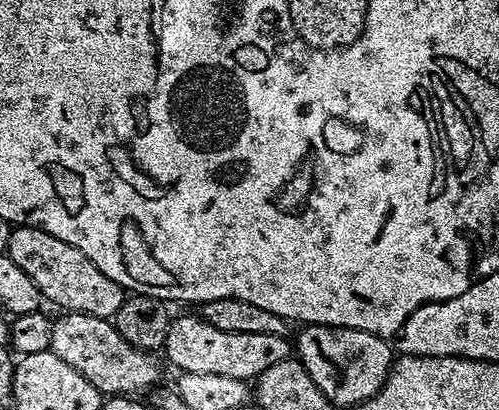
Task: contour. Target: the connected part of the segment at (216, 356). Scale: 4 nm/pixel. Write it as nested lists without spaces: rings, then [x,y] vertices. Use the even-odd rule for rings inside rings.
[[[198,314],[183,315],[172,318],[165,344],[167,359],[180,372],[221,373],[224,377],[237,377],[254,381],[258,379],[269,365],[288,358],[289,343],[287,339],[273,337],[269,333],[221,333],[213,329]],[[288,347],[288,351],[287,351]]]

